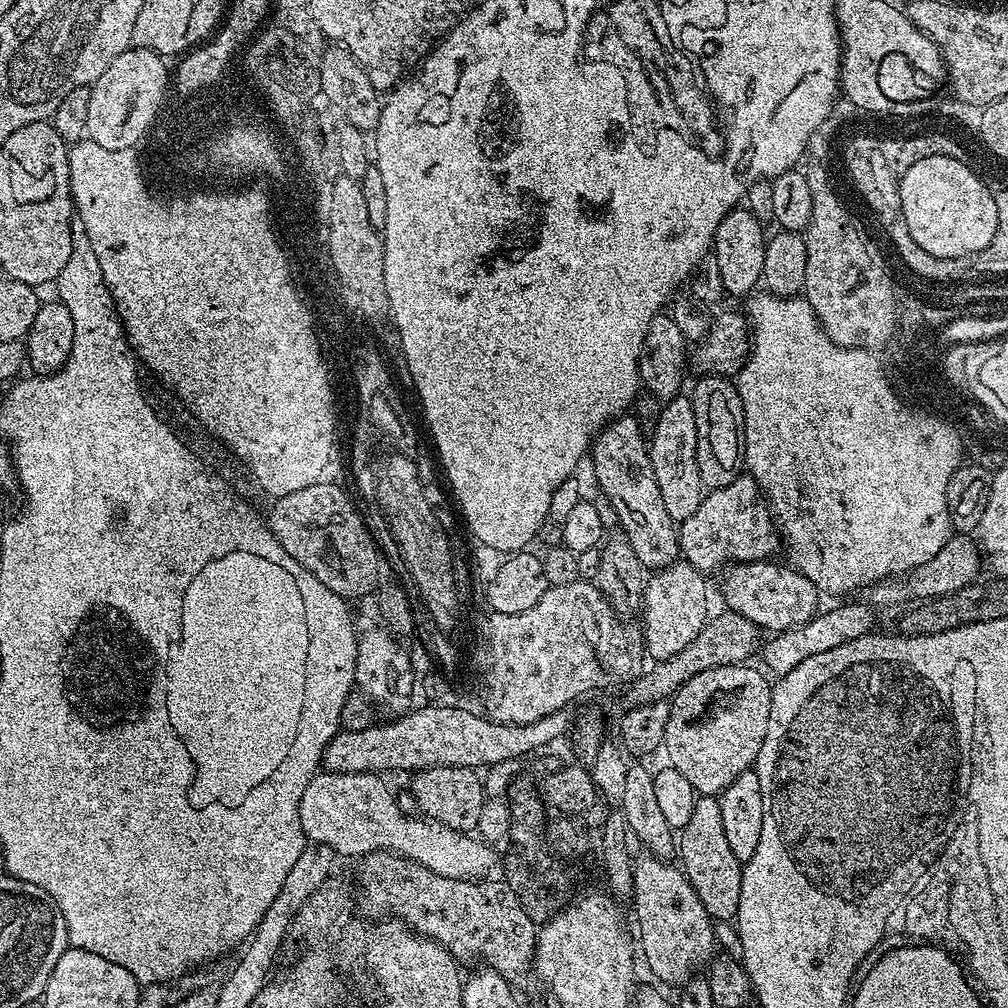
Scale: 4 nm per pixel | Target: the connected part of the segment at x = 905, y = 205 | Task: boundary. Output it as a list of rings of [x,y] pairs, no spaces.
[[[950,157],[924,158],[900,179],[902,214],[908,221],[910,238],[938,258],[958,258],[984,250],[996,235],[995,196],[981,182],[978,174],[968,169],[962,162]]]

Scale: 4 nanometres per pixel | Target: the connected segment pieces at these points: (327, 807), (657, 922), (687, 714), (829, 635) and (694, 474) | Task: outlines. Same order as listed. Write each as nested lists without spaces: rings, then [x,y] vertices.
[[[317,771],[316,775],[306,782],[302,796],[298,802],[298,822],[302,824],[305,837],[313,844],[325,844],[335,852],[337,857],[353,856],[359,858],[368,856],[371,852],[395,852],[408,860],[426,866],[426,870],[434,870],[434,874],[442,874],[442,878],[458,878],[459,880],[474,880],[487,877],[495,862],[492,853],[493,845],[475,835],[459,832],[437,820],[419,818],[415,820],[407,816],[396,805],[392,792],[383,784],[379,775],[371,772],[326,772]]]
[[[647,854],[641,857],[632,865],[630,895],[632,908],[636,911],[636,928],[640,931],[638,948],[641,953],[644,951],[644,960],[649,970],[661,980],[661,985],[680,986],[685,980],[693,979],[695,972],[692,971],[703,964],[705,967],[717,951],[714,921],[706,914],[706,906],[698,902],[698,894],[694,894],[694,886],[690,886],[683,868],[664,858]]]
[[[752,666],[702,670],[700,676],[690,678],[690,682],[676,691],[674,706],[670,707],[666,737],[667,763],[684,772],[686,782],[697,788],[701,796],[719,797],[730,786],[730,782],[738,778],[740,772],[747,772],[750,766],[755,765],[758,750],[762,750],[764,732],[770,722],[773,685],[764,684],[765,673],[759,667],[748,667]]]
[[[848,602],[837,603],[840,605],[837,608],[830,609],[829,612],[821,611],[813,616],[810,622],[806,622],[802,626],[775,633],[769,639],[772,641],[768,645],[766,645],[767,643],[763,645],[762,656],[764,652],[765,664],[763,664],[763,667],[769,673],[772,671],[773,677],[785,676],[790,674],[790,670],[794,670],[794,666],[798,666],[798,662],[806,662],[806,658],[814,658],[814,654],[822,654],[826,650],[834,650],[834,646],[842,646],[846,642],[854,642],[877,627],[878,622],[876,622],[875,616],[877,613],[867,603],[844,603]]]
[[[681,394],[663,405],[660,417],[656,420],[656,429],[650,432],[650,451],[654,478],[658,478],[658,491],[662,493],[662,502],[666,506],[666,514],[677,522],[690,518],[694,510],[704,501],[706,489],[698,474],[698,426],[694,422],[694,406],[687,395]]]

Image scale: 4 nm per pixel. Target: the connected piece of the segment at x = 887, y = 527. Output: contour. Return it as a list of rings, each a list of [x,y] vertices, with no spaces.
[[[756,294],[751,297],[752,305],[746,308],[750,317],[752,334],[752,351],[744,362],[744,369],[735,377],[734,383],[742,398],[744,411],[744,435],[742,437],[742,464],[747,475],[754,477],[756,485],[762,489],[766,497],[769,512],[776,521],[777,529],[782,537],[783,547],[788,548],[787,563],[796,568],[810,582],[814,582],[816,591],[821,594],[829,592],[836,598],[844,598],[847,592],[867,589],[868,585],[876,584],[930,562],[942,546],[946,546],[948,537],[948,520],[944,510],[944,484],[947,484],[948,473],[956,467],[957,456],[960,456],[960,446],[957,438],[944,424],[936,420],[924,419],[924,416],[913,415],[905,411],[896,400],[892,399],[888,385],[877,371],[876,361],[864,352],[841,352],[840,347],[808,328],[808,334],[794,332],[788,334],[788,306],[778,306],[778,296],[771,294]]]

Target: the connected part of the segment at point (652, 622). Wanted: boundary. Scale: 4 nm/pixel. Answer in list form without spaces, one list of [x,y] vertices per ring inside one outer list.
[[[677,562],[665,568],[653,571],[644,585],[642,601],[642,631],[644,647],[653,661],[674,658],[678,650],[690,646],[698,638],[704,621],[709,619],[708,584],[705,573],[699,572],[687,562]]]

